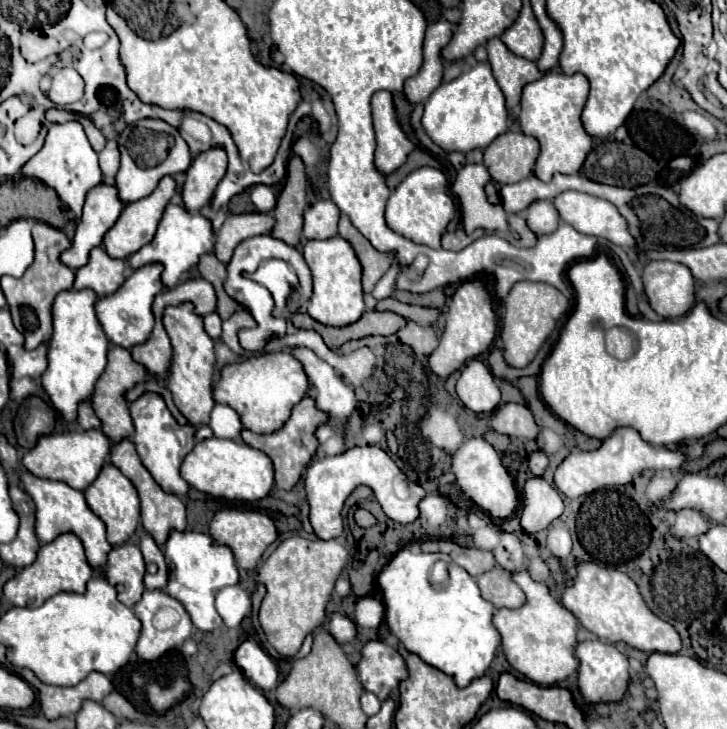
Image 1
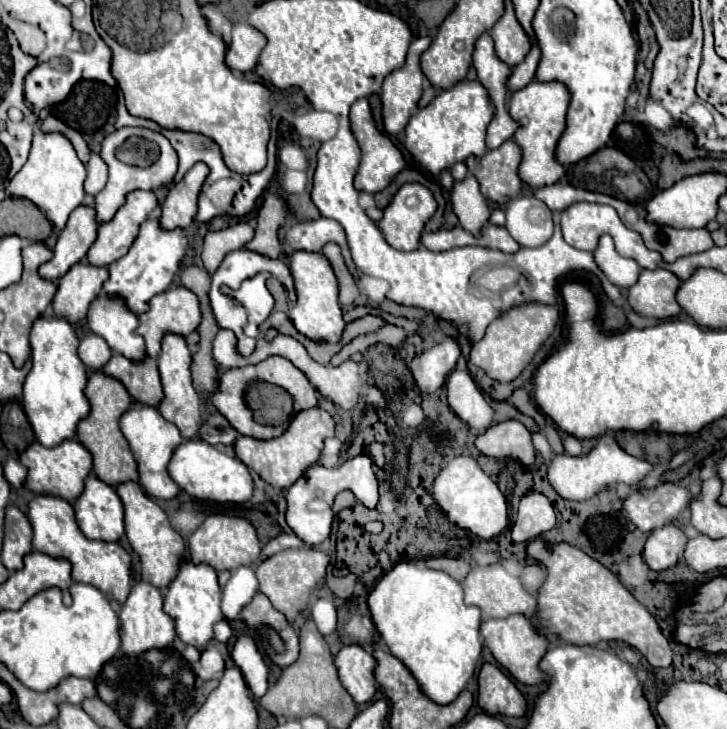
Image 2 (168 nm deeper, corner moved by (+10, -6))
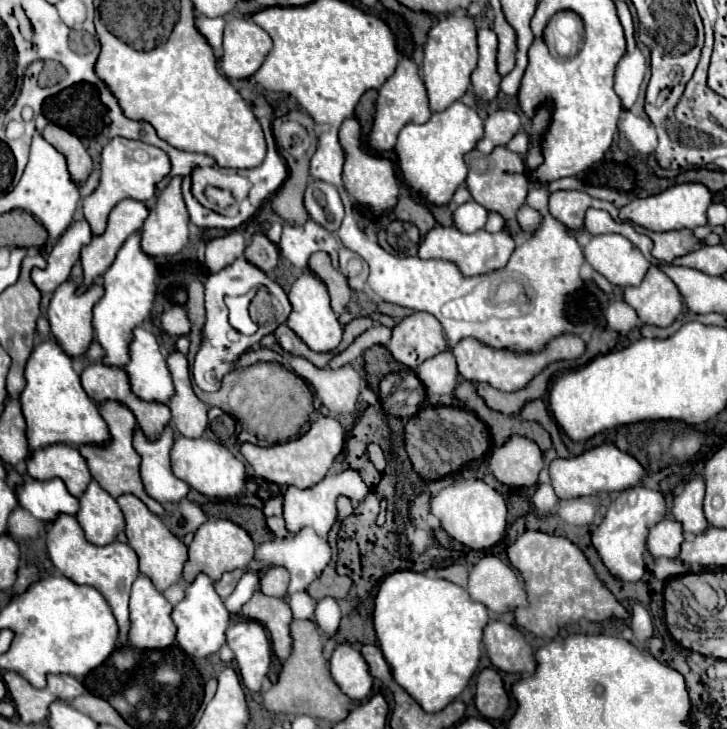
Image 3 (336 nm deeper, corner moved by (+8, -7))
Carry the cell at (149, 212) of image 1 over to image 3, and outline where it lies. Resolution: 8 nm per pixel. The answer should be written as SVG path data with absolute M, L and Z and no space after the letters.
M124 199L124 201L120 201L120 203L110 211L106 231L104 231L102 235L98 235L98 237L92 237L90 245L86 245L86 247L82 249L82 253L80 253L80 263L82 263L84 279L82 279L80 287L76 289L76 293L84 293L90 285L94 285L94 283L106 273L106 269L112 265L112 261L114 261L118 249L124 245L124 241L126 241L132 233L136 233L136 231L142 229L142 223L144 223L146 217L148 217L146 205L144 205L142 201L134 201L134 199Z

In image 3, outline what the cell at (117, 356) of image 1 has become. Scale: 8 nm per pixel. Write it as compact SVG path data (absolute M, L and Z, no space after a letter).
M106 401L100 405L100 413L110 429L110 435L112 435L112 441L104 447L98 447L98 445L84 445L80 447L80 455L86 459L88 463L88 469L92 473L92 477L98 481L98 485L108 491L114 499L118 499L120 495L126 495L126 493L132 493L136 495L154 515L162 515L164 513L164 507L160 503L156 503L152 497L146 495L144 487L142 487L142 479L140 479L140 473L138 473L138 465L140 465L140 457L138 453L134 451L132 447L132 437L134 437L134 429L136 429L136 419L132 415L132 411L128 411L124 405L116 403L116 401Z

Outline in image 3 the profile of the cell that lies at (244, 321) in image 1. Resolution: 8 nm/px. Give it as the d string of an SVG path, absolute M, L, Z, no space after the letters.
M288 355L290 359L290 365L294 369L294 373L298 373L302 379L306 379L321 404L328 409L328 414L343 425L345 431L349 431L352 428L352 424L356 421L356 418L360 412L363 411L363 402L367 402L367 405L375 405L379 403L379 397L367 384L366 379L355 369L352 369L350 365L344 365L340 369L330 369L330 367L324 367L324 369L318 369L314 367L310 361L302 359L302 357L294 357L294 355Z

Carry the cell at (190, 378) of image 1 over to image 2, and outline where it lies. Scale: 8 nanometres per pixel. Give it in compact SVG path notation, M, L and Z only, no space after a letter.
M166 334L162 338L162 352L158 356L158 370L160 370L160 378L162 378L162 388L164 388L164 398L158 404L158 412L168 422L176 424L180 434L186 440L194 438L198 432L198 426L200 426L200 396L192 386L190 364L192 364L192 352L188 350L186 340L178 334Z

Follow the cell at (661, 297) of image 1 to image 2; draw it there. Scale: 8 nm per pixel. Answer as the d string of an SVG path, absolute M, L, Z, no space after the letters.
M666 268L642 270L638 282L628 290L628 302L640 316L646 318L674 318L680 314L680 304L676 302L676 292L680 280Z

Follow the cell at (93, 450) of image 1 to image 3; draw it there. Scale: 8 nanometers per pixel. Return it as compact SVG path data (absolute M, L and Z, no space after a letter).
M48 445L44 449L36 449L26 463L28 473L34 479L46 481L60 477L74 497L80 497L88 487L88 481L92 481L84 457L70 445Z

